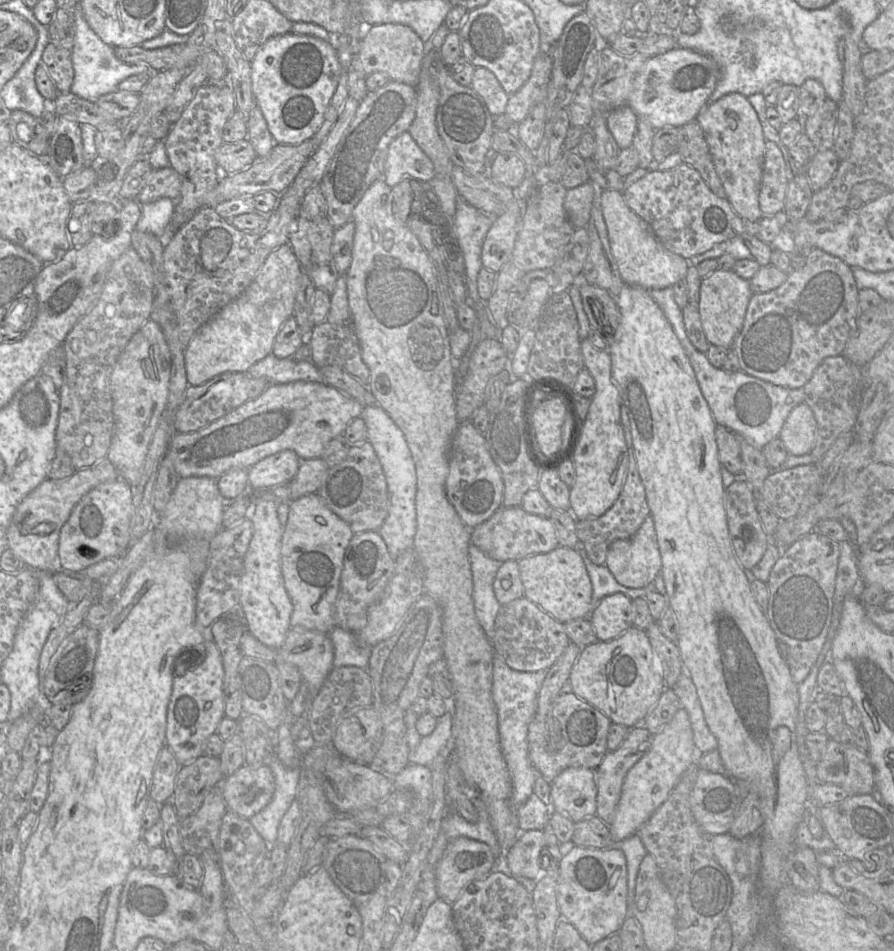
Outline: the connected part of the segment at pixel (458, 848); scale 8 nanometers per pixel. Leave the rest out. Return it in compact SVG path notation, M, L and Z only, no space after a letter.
M467 837L451 840L436 865L435 879L438 898L453 904L466 885L487 876L497 868L498 857L485 843Z

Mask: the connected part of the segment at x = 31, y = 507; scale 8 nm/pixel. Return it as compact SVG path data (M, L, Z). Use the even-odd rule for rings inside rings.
M103 458L90 467L76 471L65 479L45 479L18 505L7 529L8 548L32 569L51 574L61 570L58 553L60 530L78 501L100 484L119 479L115 466Z

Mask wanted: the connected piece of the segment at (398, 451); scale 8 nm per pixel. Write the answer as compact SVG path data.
M379 405L363 407L360 418L366 424L367 441L373 446L380 461L388 488L388 514L377 531L384 540L389 553L396 558L402 551L413 548L417 529L415 464L403 432L382 407Z

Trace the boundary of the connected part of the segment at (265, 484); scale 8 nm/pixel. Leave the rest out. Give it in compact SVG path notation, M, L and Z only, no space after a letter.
M282 450L265 457L248 469L250 490L262 491L290 484L300 466L300 458L292 450Z

